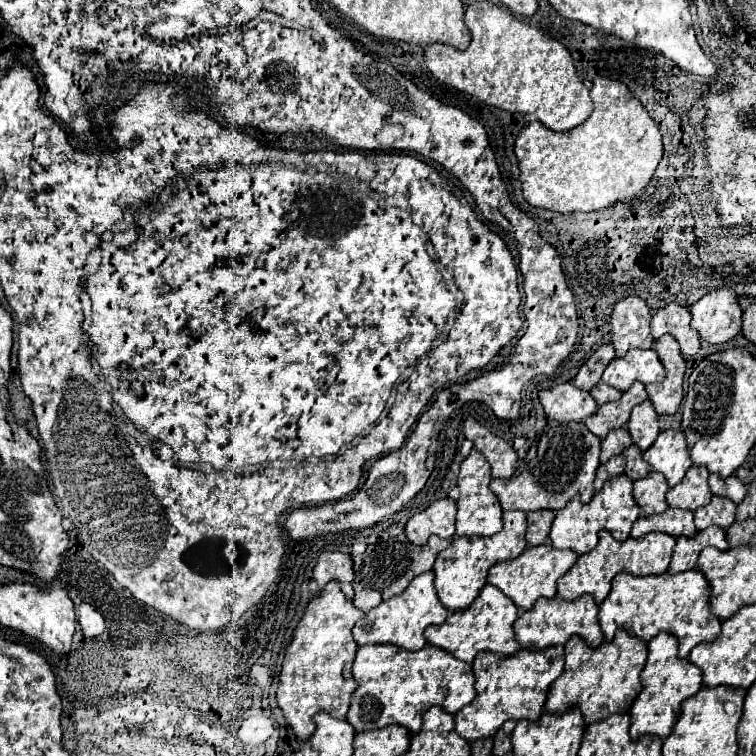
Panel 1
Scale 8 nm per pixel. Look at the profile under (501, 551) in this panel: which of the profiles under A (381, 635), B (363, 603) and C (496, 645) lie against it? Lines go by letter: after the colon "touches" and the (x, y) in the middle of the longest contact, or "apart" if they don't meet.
A: touches (437, 593)
B: touches (439, 553)
C: touches (472, 602)

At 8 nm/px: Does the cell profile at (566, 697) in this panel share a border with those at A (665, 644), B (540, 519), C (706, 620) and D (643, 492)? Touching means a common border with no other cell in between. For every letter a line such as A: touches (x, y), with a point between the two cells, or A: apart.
A: touches (640, 678)
B: apart
C: touches (628, 633)
D: apart

